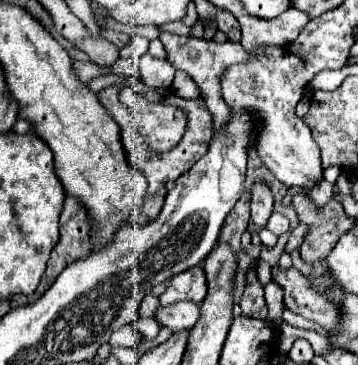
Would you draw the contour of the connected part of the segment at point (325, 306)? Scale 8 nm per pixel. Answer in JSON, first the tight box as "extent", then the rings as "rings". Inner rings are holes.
{"extent":[272,265,340,331],"rings":[[[274,265],[272,267],[272,281],[282,287],[284,305],[290,311],[294,311],[310,321],[316,321],[326,331],[336,327],[336,323],[340,319],[338,307],[326,295],[318,293],[310,285],[308,277],[304,277],[300,271],[296,271],[296,269],[284,271],[278,265]]]}

